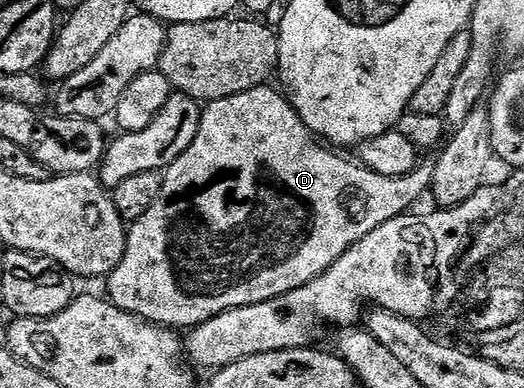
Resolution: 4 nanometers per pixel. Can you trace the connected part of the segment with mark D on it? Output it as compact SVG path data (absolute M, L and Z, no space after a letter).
M265 84L253 90L238 92L238 96L226 96L217 102L209 102L203 107L204 115L198 124L198 136L194 136L194 144L190 144L190 148L186 148L186 152L182 152L182 156L178 156L178 160L174 160L174 164L163 171L162 192L158 200L154 200L150 212L146 212L146 216L131 223L126 240L126 252L120 263L106 278L108 301L134 316L144 318L148 322L155 322L157 326L169 328L181 328L180 326L195 328L200 323L227 310L246 308L250 304L275 302L282 295L294 292L310 284L310 280L322 276L334 263L341 261L347 255L348 249L355 242L361 242L370 232L386 224L386 220L394 220L400 214L409 213L415 207L412 205L423 194L425 197L431 191L435 161L417 162L416 167L406 176L378 176L378 172L361 166L359 161L347 162L340 155L343 153L317 141L312 131L306 128L306 124L296 114L291 101L279 89L271 90L270 87L271 85Z

